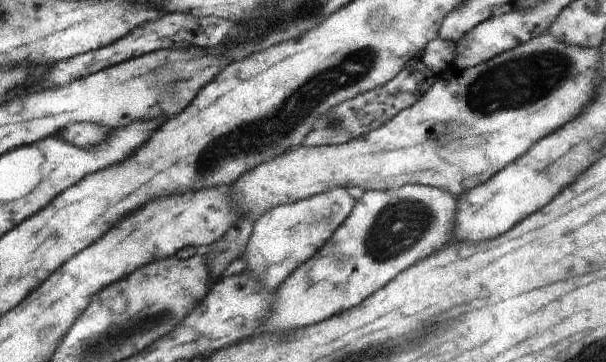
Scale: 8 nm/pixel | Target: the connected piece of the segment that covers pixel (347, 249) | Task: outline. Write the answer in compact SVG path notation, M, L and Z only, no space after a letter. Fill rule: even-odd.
M404 185L359 194L353 211L325 246L282 281L276 290L271 317L255 334L290 332L356 308L403 270L450 244L455 236L457 210L457 197L428 185ZM326 256L350 260L352 274L348 274L345 287L337 287L328 281L309 281L307 274L312 263Z

